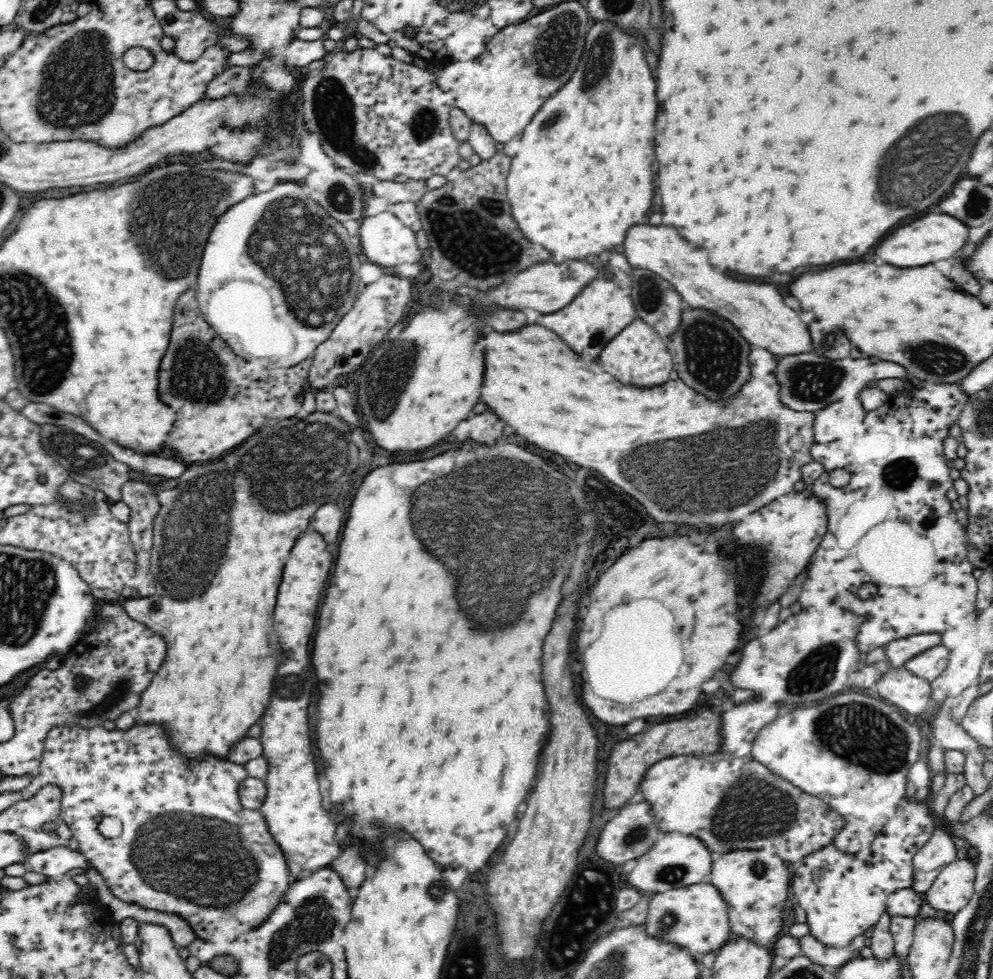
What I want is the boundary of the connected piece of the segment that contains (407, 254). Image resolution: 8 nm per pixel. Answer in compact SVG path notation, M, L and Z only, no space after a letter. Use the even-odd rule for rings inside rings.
M387 209L374 216L365 216L361 224L360 234L358 235L361 239L362 254L364 258L380 265L384 270L403 263L418 263L424 258L424 250L418 244L416 230L400 220L396 213Z

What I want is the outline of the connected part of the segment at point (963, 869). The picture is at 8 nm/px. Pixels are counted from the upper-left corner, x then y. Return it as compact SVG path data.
M973 854L948 862L926 892L926 902L937 910L962 910L975 891L977 870Z

